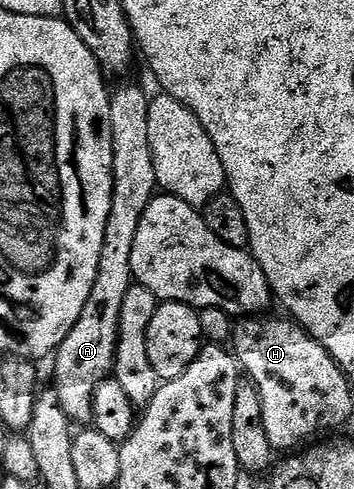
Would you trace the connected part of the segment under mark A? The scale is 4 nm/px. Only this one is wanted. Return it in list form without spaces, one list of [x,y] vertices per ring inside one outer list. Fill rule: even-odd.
[[[123,85],[114,90],[110,103],[110,130],[113,134],[114,187],[109,207],[109,219],[105,223],[105,243],[101,243],[101,263],[97,267],[97,279],[81,319],[65,335],[53,354],[55,361],[54,388],[58,390],[60,407],[72,423],[91,421],[93,395],[102,381],[112,376],[115,353],[119,343],[119,320],[126,293],[133,278],[130,259],[133,241],[141,224],[141,217],[157,196],[156,168],[153,166],[152,145],[149,143],[150,96],[137,85]]]

